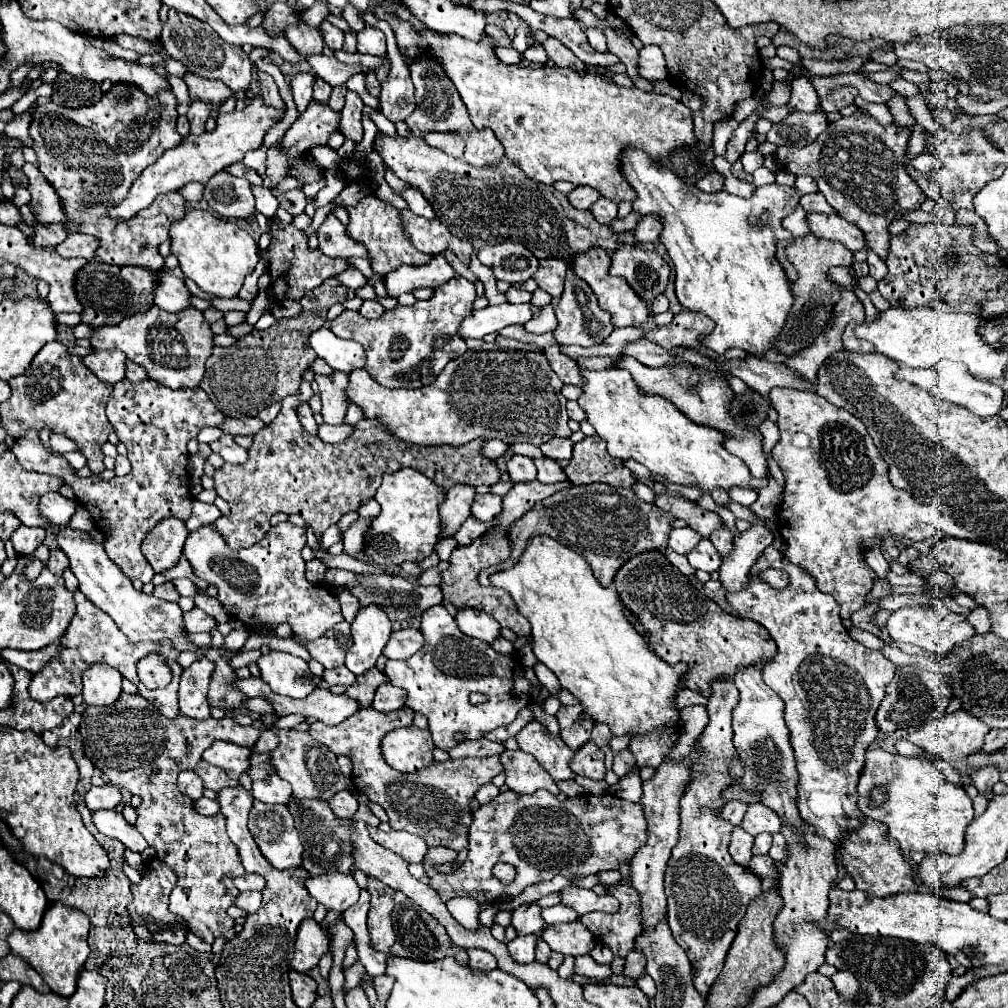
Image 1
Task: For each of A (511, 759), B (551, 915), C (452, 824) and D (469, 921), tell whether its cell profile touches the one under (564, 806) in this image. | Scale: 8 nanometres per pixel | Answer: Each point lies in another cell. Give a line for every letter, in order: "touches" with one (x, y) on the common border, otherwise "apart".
A: touches (534, 792)
B: touches (570, 908)
C: touches (468, 830)
D: touches (463, 896)

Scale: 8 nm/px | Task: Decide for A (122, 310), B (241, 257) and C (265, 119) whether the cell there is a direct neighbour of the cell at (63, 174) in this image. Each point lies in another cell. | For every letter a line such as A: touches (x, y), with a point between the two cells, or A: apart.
A: touches (125, 265)
B: touches (173, 223)
C: touches (130, 187)

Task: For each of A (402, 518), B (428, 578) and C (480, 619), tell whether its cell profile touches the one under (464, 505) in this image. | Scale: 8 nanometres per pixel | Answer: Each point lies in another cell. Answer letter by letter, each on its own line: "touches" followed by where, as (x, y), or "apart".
A: touches (440, 516)
B: apart
C: apart

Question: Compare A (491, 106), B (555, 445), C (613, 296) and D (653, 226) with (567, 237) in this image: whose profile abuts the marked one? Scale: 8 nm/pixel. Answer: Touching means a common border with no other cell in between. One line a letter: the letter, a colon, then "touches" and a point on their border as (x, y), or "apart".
A: touches (526, 173)
B: apart
C: touches (590, 249)
D: touches (634, 237)

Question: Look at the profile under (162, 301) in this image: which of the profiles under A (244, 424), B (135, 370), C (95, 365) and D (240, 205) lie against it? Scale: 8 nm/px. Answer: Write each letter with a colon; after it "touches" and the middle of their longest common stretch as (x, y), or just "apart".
A: apart
B: apart
C: apart
D: apart

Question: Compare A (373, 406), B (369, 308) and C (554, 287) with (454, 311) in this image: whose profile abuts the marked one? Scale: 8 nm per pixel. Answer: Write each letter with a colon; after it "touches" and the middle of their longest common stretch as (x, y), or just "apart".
A: touches (412, 388)
B: touches (369, 317)
C: apart

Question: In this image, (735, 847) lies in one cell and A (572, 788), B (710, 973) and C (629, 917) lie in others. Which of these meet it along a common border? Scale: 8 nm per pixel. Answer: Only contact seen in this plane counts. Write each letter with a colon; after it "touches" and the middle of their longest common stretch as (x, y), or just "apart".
A: apart
B: touches (730, 854)
C: apart

